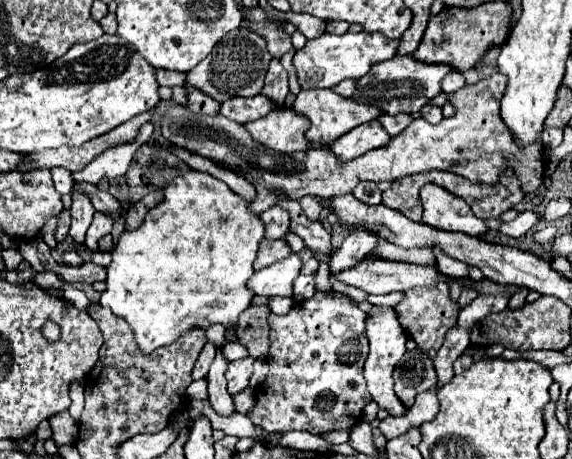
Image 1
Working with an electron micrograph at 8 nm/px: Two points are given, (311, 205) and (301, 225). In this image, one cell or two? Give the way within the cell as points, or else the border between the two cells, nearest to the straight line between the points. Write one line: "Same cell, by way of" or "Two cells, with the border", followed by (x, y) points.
Two cells, with the border (299, 201), (303, 213), (308, 218), (310, 218), (310, 220), (319, 220)

